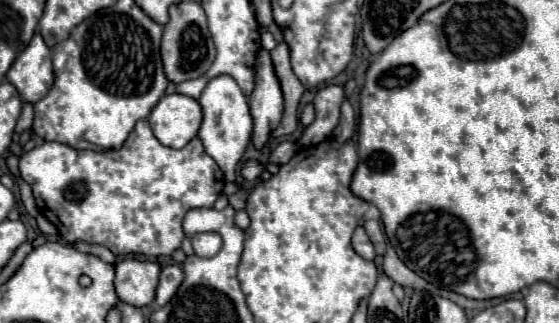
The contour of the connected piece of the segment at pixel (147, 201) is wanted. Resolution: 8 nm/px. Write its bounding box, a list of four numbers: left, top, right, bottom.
[19,119,225,257]

